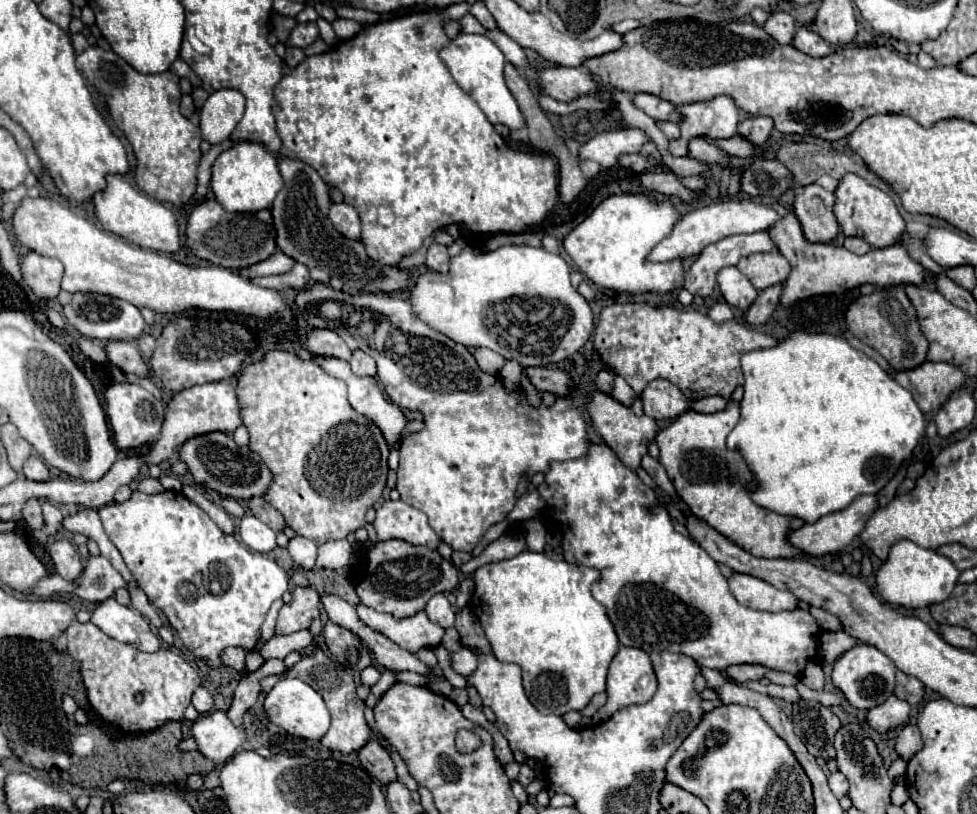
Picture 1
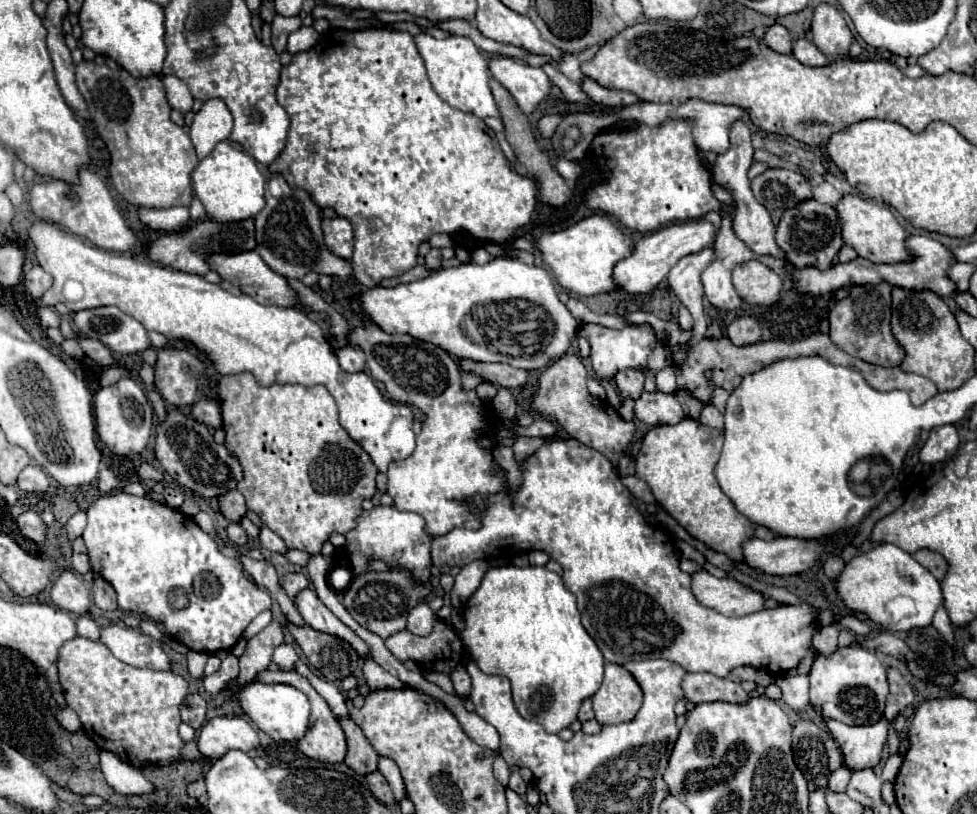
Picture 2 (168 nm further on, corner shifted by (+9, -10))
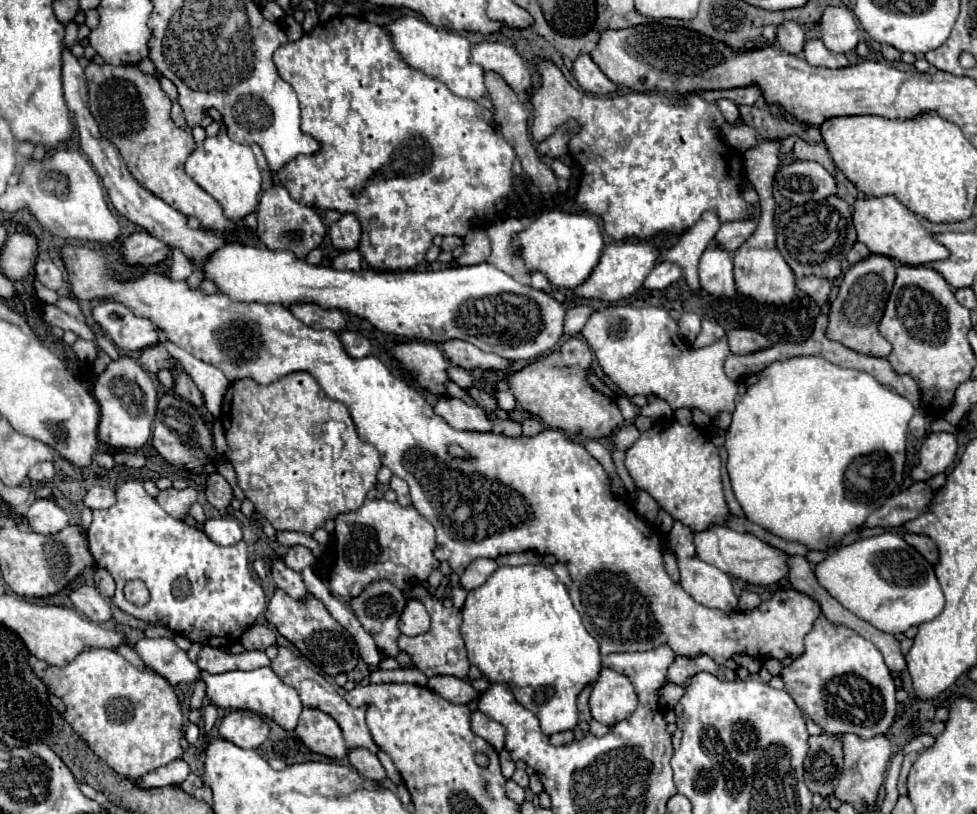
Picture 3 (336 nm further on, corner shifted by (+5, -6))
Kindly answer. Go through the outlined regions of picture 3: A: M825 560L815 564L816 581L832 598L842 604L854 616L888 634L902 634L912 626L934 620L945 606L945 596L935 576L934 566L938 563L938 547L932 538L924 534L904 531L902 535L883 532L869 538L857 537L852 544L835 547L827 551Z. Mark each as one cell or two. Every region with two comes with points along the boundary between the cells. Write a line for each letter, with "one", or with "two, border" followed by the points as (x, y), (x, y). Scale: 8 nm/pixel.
A: two, border (902, 535), (918, 550), (934, 565)

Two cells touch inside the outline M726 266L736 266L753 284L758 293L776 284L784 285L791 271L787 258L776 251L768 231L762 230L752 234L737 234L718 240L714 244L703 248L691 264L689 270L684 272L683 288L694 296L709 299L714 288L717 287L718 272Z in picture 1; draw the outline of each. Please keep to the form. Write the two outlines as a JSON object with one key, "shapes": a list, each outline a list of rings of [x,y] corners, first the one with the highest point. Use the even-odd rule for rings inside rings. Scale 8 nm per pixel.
{"shapes":[[[[762,230],[752,234],[737,234],[728,236],[722,240],[718,240],[714,244],[703,248],[701,253],[697,255],[695,261],[691,264],[689,270],[684,272],[683,288],[694,296],[701,296],[704,299],[709,299],[714,288],[717,287],[718,272],[726,266],[736,266],[739,259],[745,256],[751,256],[758,252],[776,251],[776,246],[773,244],[768,231]]],[[[778,251],[758,252],[739,259],[736,265],[758,293],[776,284],[784,285],[791,271],[787,258]]]]}

